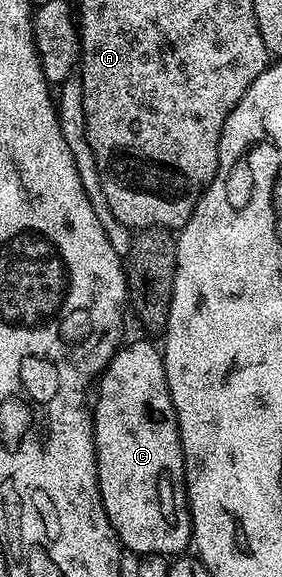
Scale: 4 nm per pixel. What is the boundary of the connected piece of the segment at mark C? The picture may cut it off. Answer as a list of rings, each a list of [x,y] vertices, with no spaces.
[[[150,342],[123,345],[96,382],[98,399],[92,402],[94,447],[98,461],[98,487],[119,542],[129,553],[170,554],[178,556],[192,542],[190,529],[190,501],[186,499],[186,465],[182,455],[182,441],[178,435],[178,421],[168,392],[162,350]]]

